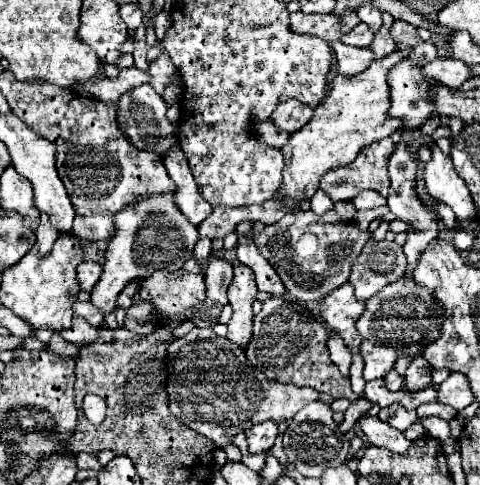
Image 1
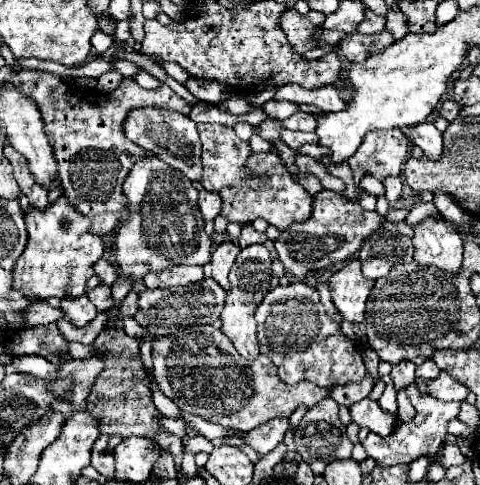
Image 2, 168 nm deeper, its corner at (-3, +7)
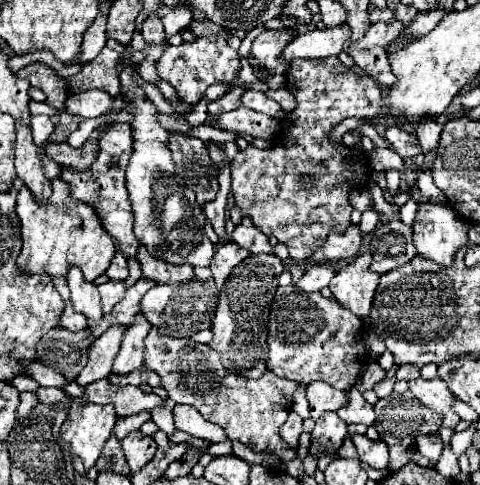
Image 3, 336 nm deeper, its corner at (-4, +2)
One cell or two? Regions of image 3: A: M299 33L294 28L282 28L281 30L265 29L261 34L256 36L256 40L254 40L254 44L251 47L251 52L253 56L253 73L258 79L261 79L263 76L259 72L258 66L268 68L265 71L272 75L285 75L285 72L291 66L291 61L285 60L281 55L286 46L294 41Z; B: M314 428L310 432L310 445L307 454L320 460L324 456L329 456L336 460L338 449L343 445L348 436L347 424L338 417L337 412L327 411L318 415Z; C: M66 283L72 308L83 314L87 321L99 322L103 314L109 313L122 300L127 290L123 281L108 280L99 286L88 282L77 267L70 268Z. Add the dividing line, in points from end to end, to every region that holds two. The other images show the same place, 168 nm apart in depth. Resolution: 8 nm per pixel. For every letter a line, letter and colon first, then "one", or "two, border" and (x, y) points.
A: one
B: one
C: two, border (97, 286), (100, 296), (100, 307), (103, 313)

